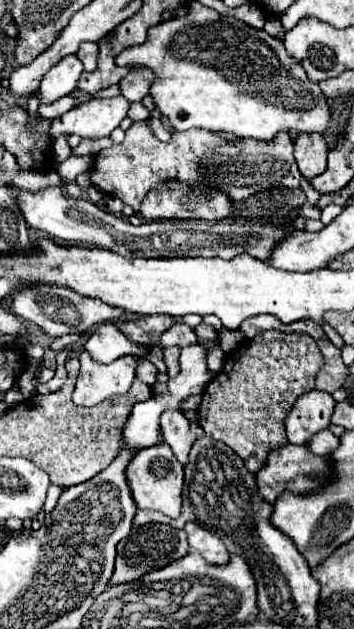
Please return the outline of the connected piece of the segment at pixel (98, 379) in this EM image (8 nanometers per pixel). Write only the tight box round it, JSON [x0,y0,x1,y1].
[73,350,139,407]

